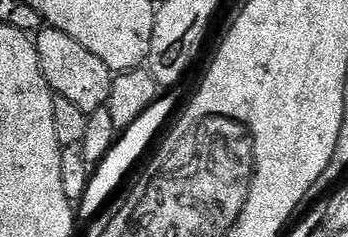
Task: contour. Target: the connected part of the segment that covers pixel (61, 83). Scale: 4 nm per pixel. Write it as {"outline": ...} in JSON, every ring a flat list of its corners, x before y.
{"outline":[[52,28,36,31,35,45,39,68,56,97,71,100,71,104,83,108,83,112,88,115,108,106,115,74,107,68,107,64,103,64,103,60,99,60,99,56,95,56,88,48,83,48,83,44,79,44,79,40,74,40,72,36,67,36,67,32]]}

